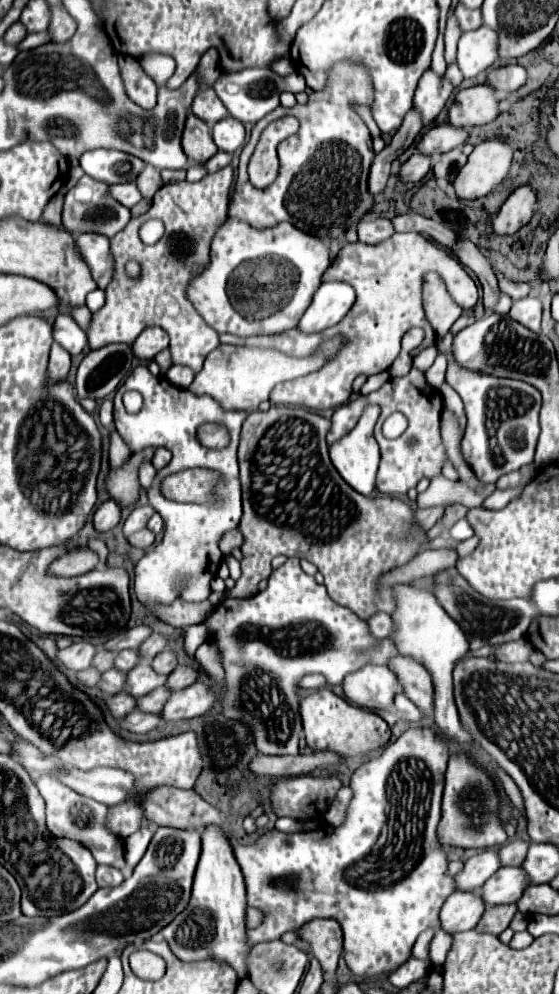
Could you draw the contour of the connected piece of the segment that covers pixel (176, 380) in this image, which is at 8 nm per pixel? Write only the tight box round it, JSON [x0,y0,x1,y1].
[166,366,194,388]

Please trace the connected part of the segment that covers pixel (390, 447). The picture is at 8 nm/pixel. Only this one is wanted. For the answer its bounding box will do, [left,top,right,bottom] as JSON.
[328,368,444,496]

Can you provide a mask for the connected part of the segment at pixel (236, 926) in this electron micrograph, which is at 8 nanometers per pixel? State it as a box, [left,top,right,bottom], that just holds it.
[162,826,246,978]

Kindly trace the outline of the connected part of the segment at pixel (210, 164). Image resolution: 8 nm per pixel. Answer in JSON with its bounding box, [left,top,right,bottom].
[206,150,232,172]

